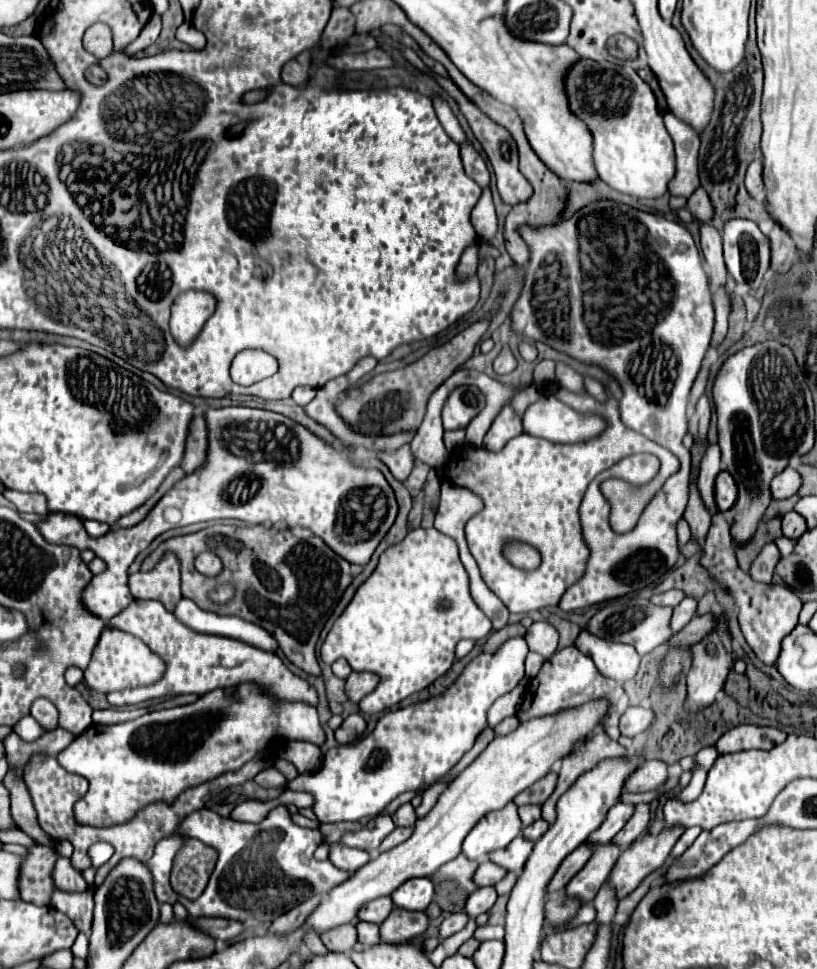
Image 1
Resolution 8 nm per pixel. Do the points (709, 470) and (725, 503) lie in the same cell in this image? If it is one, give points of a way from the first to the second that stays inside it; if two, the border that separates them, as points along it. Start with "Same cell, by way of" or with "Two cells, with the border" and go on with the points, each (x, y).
Two cells, with the border (718, 511), (717, 504), (715, 503), (714, 498), (714, 486), (716, 483), (717, 475), (723, 469)

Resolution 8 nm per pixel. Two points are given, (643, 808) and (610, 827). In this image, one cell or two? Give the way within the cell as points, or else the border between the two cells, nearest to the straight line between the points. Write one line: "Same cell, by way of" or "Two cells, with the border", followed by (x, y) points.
Two cells, with the border (612, 842), (615, 835), (625, 827), (631, 815), (633, 815), (634, 805)

